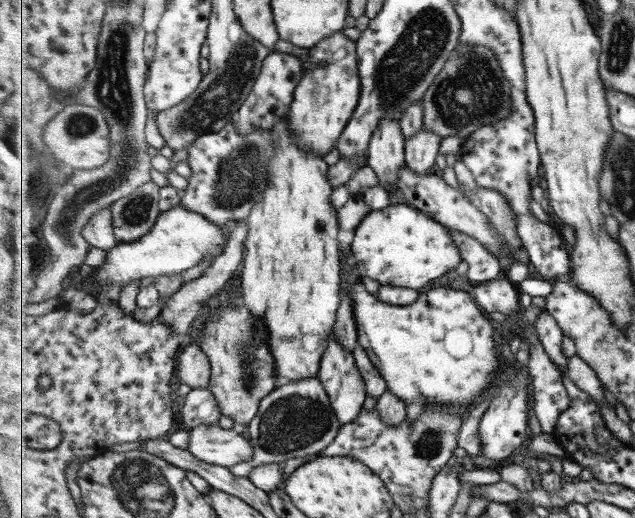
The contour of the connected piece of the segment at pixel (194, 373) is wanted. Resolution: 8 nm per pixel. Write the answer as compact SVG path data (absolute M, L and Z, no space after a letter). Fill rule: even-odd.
M187 341L183 352L179 355L178 382L187 384L191 390L208 388L212 377L210 357L197 342Z

